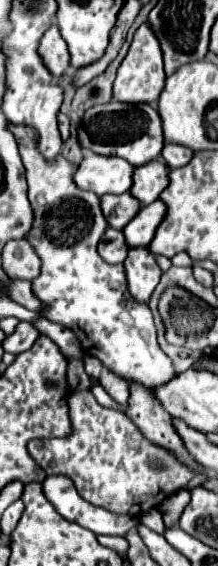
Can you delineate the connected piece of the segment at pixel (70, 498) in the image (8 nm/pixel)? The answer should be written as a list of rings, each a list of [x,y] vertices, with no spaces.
[[[46,477],[42,487],[46,499],[64,519],[78,523],[98,535],[124,535],[138,523],[138,519],[132,515],[118,515],[86,503],[68,477]]]

